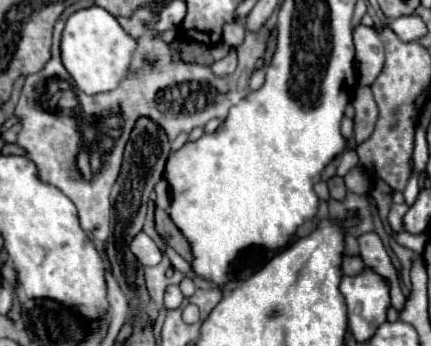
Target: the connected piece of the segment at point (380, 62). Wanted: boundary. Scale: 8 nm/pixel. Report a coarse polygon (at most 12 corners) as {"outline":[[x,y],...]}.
{"outline":[[354,28],[360,84],[370,86],[384,66],[374,28]]}

